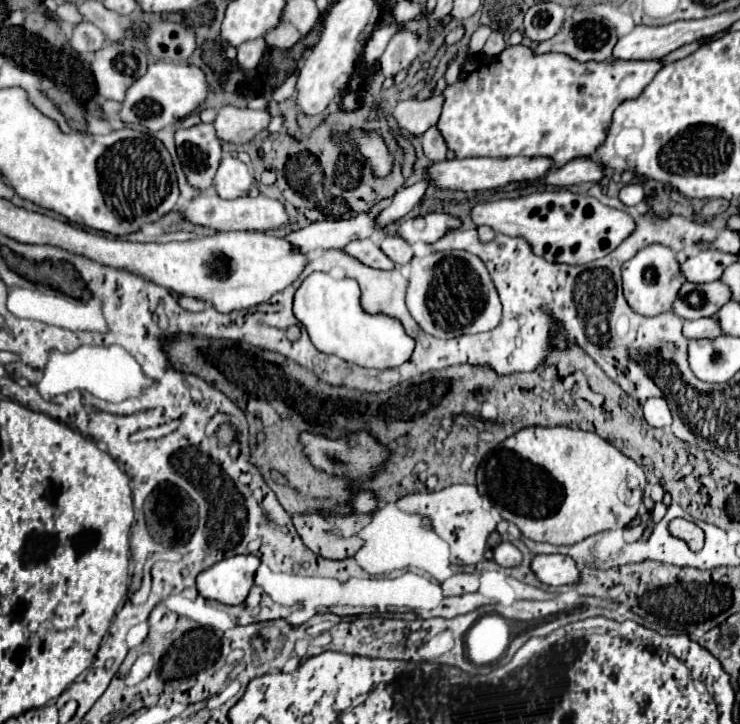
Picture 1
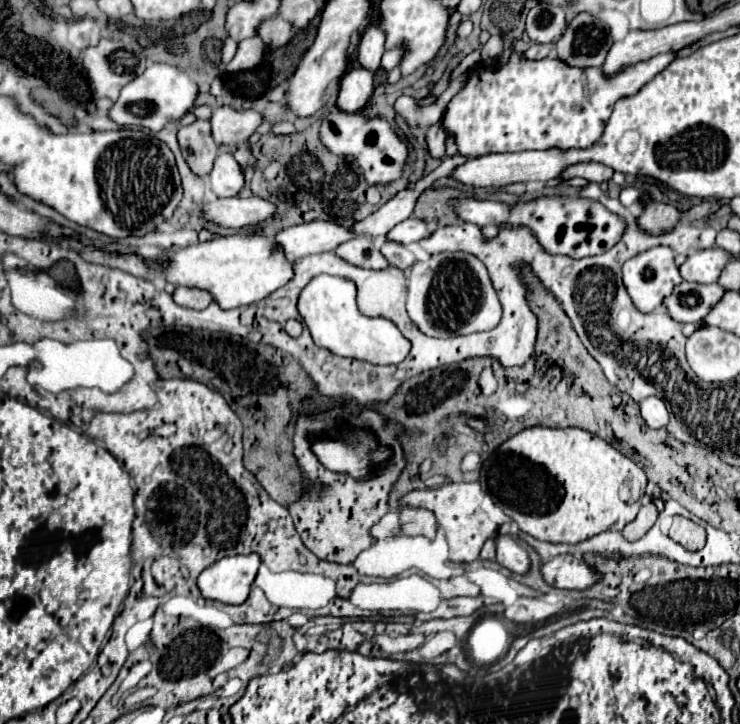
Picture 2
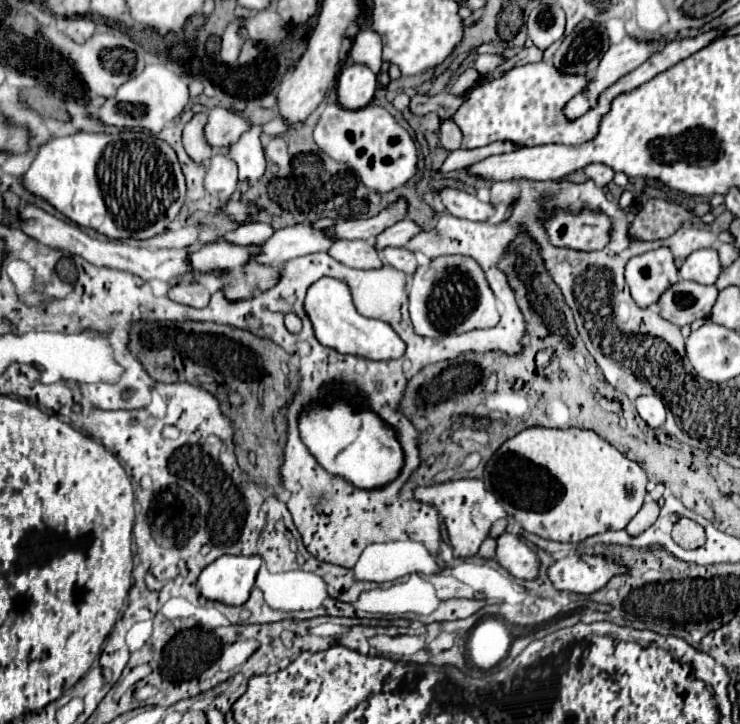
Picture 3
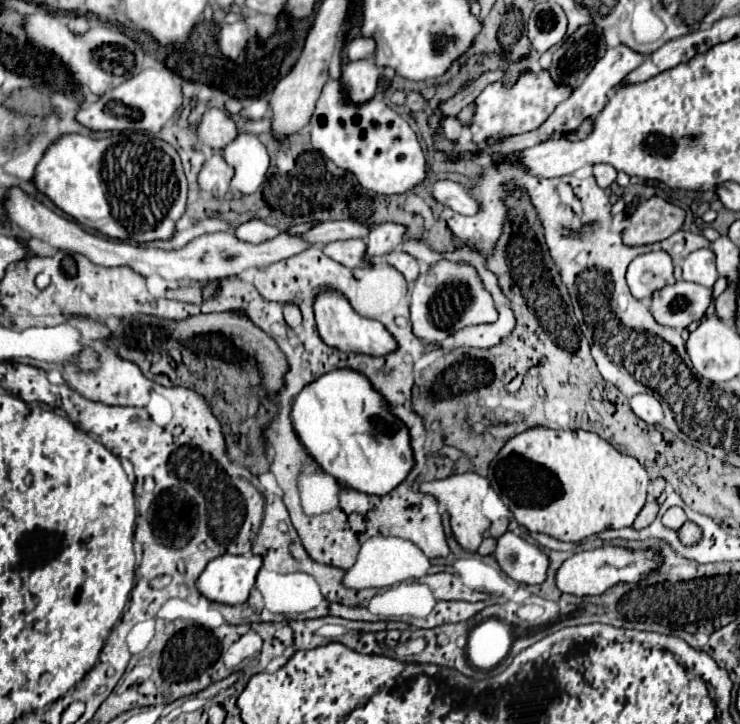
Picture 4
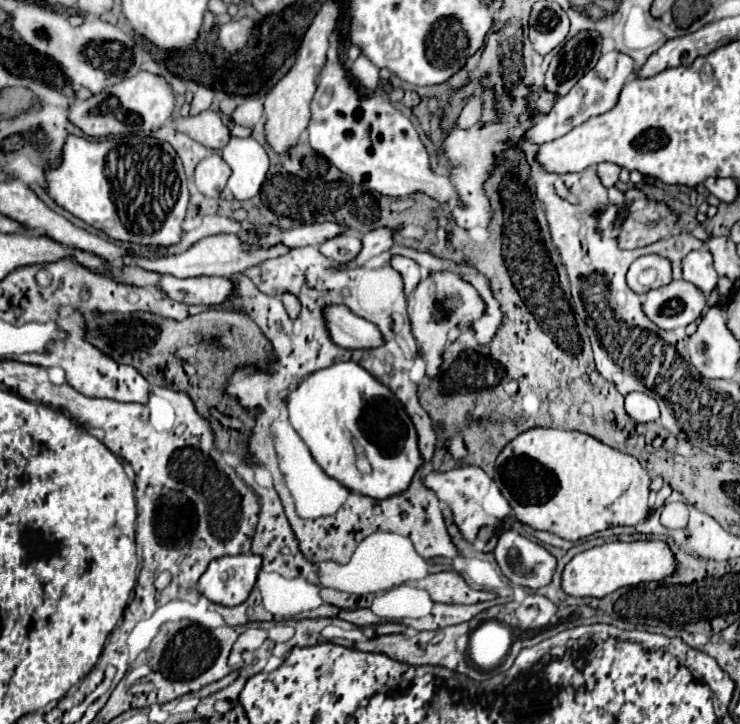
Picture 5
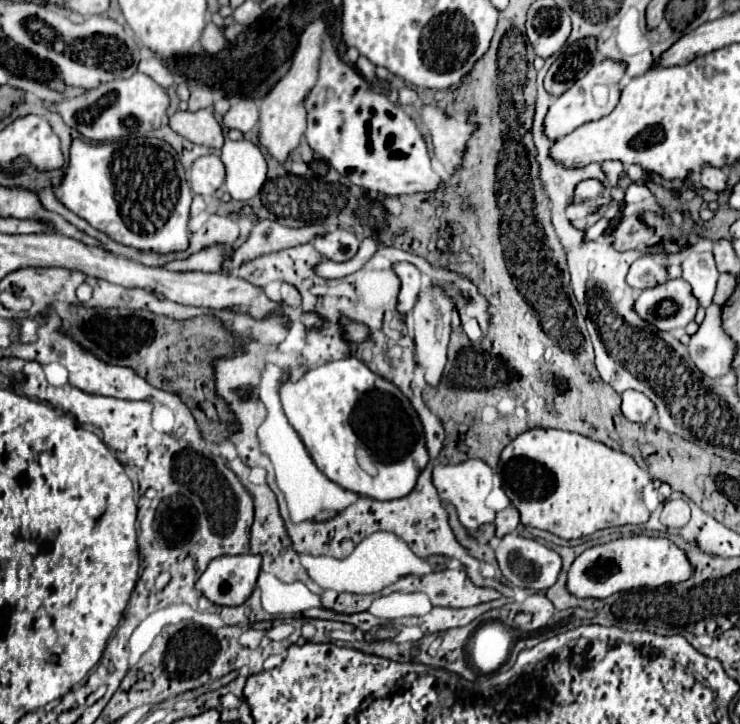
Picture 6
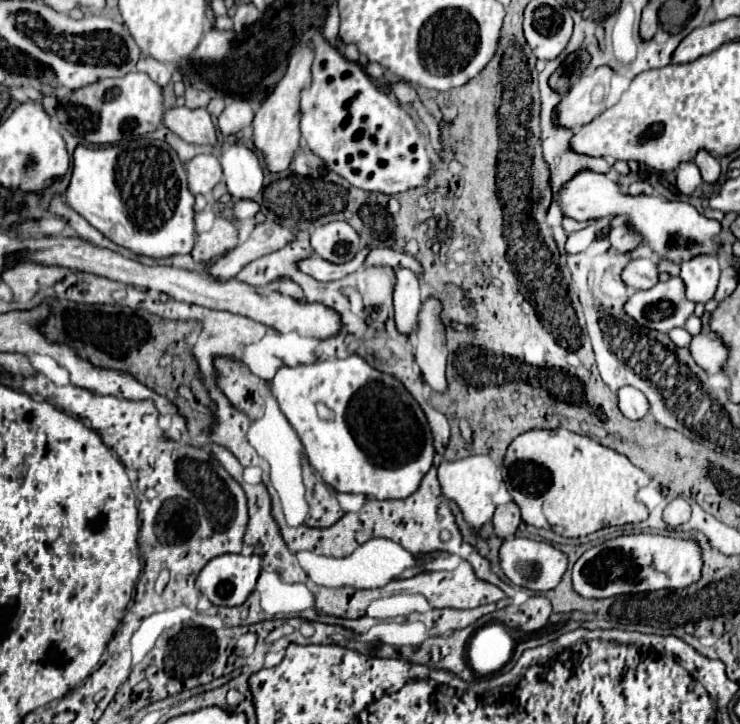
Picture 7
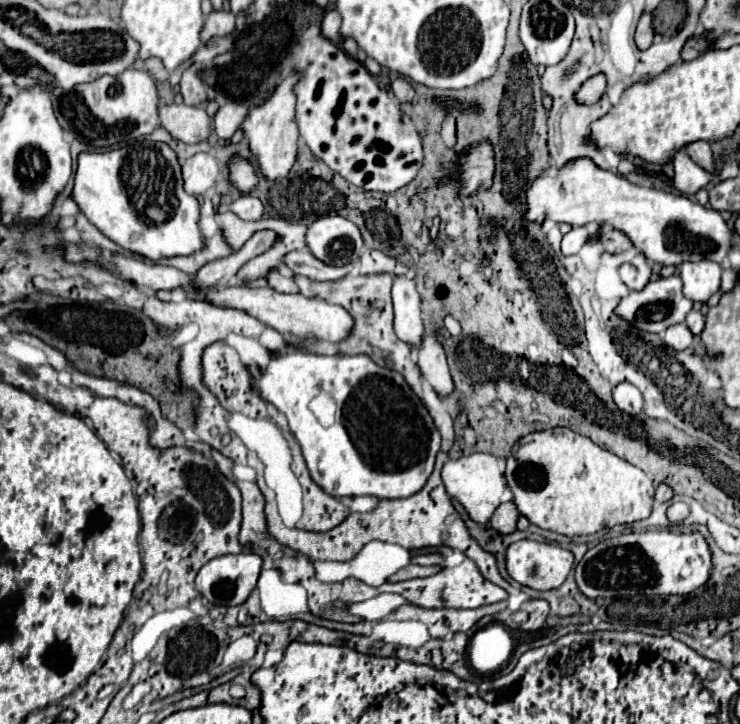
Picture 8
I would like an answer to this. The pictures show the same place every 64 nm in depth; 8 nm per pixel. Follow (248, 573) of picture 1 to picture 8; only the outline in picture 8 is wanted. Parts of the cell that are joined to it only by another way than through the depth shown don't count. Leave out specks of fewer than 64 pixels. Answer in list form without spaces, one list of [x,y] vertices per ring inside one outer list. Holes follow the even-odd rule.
[[[226,554],[204,564],[196,576],[196,590],[210,602],[218,606],[238,606],[244,604],[250,592],[256,588],[262,570],[262,558],[256,554]]]

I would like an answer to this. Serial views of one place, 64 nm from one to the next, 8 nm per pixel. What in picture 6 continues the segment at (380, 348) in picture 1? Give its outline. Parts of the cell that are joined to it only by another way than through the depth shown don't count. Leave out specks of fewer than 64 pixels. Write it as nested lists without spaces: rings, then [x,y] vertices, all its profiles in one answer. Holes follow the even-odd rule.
[[[342,320],[344,322],[344,338],[350,342],[364,342],[368,338],[368,330],[362,324],[350,322],[350,320]]]

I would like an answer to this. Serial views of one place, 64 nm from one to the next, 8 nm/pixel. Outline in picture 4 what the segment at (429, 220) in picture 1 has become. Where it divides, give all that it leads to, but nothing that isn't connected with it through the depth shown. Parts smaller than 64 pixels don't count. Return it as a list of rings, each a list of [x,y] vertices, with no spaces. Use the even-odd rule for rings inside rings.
[[[400,224],[374,226],[370,230],[370,234],[366,236],[366,246],[368,246],[366,258],[374,258],[374,256],[382,256],[392,250],[398,250],[402,246],[404,232],[406,232],[406,228]]]

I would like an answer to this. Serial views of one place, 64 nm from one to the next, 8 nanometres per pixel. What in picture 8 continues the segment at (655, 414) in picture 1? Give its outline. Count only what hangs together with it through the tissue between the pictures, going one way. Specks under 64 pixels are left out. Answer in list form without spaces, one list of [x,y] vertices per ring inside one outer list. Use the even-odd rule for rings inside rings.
[[[620,382],[612,388],[612,396],[614,396],[614,402],[616,406],[622,410],[622,412],[628,412],[630,416],[636,416],[642,412],[642,406],[644,406],[644,400],[642,400],[642,394],[636,386],[628,384],[628,382]]]

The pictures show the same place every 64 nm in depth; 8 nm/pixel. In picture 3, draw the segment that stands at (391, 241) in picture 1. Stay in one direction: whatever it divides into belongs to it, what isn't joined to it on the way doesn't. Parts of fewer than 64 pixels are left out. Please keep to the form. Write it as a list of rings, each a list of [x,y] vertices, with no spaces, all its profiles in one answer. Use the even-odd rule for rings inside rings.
[[[384,248],[382,252],[384,252],[386,264],[402,270],[408,276],[412,276],[416,272],[418,264],[416,264],[416,258],[410,250],[406,250],[406,248]]]

